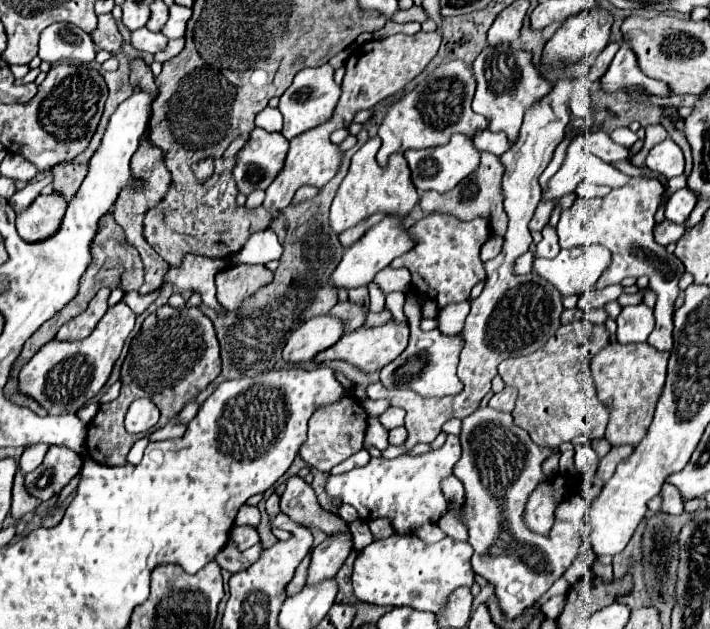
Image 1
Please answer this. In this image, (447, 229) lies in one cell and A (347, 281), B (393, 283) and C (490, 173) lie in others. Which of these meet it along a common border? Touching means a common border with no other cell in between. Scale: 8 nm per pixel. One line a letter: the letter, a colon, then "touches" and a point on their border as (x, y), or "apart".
A: touches (407, 250)
B: touches (408, 270)
C: touches (462, 220)

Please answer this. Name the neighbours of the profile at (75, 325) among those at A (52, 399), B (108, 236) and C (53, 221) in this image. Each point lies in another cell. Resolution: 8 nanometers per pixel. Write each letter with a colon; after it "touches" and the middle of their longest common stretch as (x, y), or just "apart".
A: touches (88, 335)
B: touches (83, 310)
C: apart

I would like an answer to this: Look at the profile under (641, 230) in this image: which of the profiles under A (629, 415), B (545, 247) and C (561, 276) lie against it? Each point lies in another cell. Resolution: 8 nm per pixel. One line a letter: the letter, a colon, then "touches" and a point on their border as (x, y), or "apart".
A: touches (657, 348)
B: touches (558, 237)
C: touches (609, 262)

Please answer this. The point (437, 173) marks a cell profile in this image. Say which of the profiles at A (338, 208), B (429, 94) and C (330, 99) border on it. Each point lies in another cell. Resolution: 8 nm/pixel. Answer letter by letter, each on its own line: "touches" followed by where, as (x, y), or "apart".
A: touches (411, 174)
B: touches (441, 144)
C: apart

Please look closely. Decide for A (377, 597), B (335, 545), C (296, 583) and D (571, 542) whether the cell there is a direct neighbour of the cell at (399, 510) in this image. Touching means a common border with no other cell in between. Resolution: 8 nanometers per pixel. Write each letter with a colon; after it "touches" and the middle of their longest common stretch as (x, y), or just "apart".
A: touches (404, 534)
B: apart
C: apart
D: touches (460, 455)

